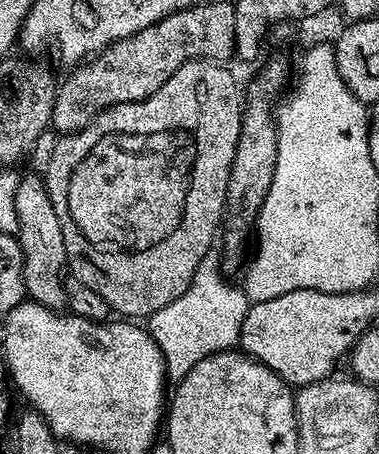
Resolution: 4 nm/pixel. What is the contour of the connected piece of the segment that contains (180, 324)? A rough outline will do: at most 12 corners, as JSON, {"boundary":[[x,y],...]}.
{"boundary":[[211,247],[188,290],[148,319],[177,383],[231,350],[250,300]]}

